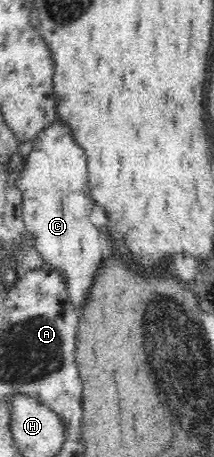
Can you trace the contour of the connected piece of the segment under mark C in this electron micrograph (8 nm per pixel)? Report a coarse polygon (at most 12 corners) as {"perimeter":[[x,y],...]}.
{"perimeter":[[58,118],[16,186],[45,263],[83,310],[107,251],[86,152]]}

